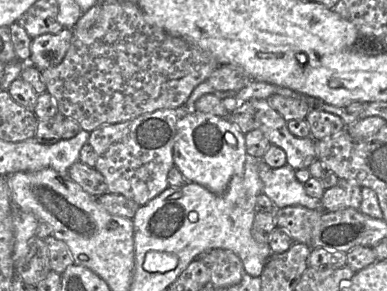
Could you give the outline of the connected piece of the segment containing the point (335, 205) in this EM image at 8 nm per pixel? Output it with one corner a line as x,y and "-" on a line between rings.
339,179
337,184
326,189
320,199
324,211
334,212
345,208
359,209
362,187
353,180

